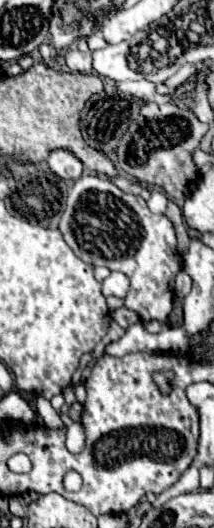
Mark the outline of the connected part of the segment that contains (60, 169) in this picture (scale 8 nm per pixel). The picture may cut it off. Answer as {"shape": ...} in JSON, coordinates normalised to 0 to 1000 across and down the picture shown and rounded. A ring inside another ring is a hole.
{"shape":[[[313,284],[238,288],[220,299],[220,311],[294,341],[360,341],[379,337],[379,326],[388,326],[388,311]]]}

